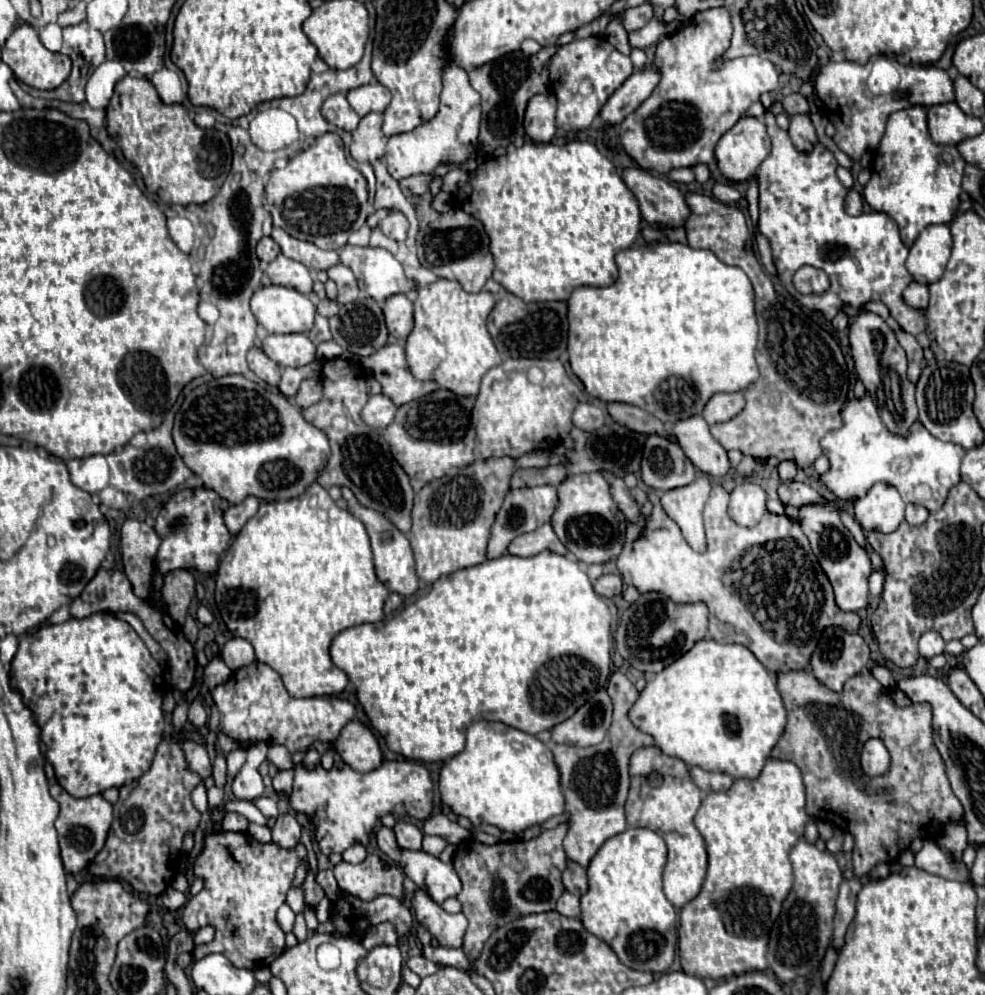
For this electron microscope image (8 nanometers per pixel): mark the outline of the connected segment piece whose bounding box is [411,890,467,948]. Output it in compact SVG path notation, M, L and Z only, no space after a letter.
M417 890L411 898L417 922L437 938L443 948L461 948L463 934L467 930L467 918L459 914L447 914L437 902L433 902L425 890Z

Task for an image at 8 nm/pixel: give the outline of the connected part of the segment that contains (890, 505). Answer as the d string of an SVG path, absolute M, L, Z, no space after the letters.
M875 484L865 498L855 502L855 520L861 524L863 530L879 530L879 532L893 532L905 520L905 502L901 500L899 492L889 484Z

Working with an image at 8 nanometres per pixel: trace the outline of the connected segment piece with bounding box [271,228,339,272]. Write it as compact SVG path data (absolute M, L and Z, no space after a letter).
M273 228L271 238L281 246L281 252L287 258L293 258L293 260L305 264L309 270L319 272L319 270L329 270L331 266L339 264L339 254L335 250L321 250L311 242L303 242L303 240L289 236L281 228Z

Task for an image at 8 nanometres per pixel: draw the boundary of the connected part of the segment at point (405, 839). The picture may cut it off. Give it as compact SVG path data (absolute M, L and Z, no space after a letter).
M397 822L395 824L395 836L397 836L397 842L401 848L407 848L407 850L421 850L421 840L423 840L423 832L411 824L411 822Z

